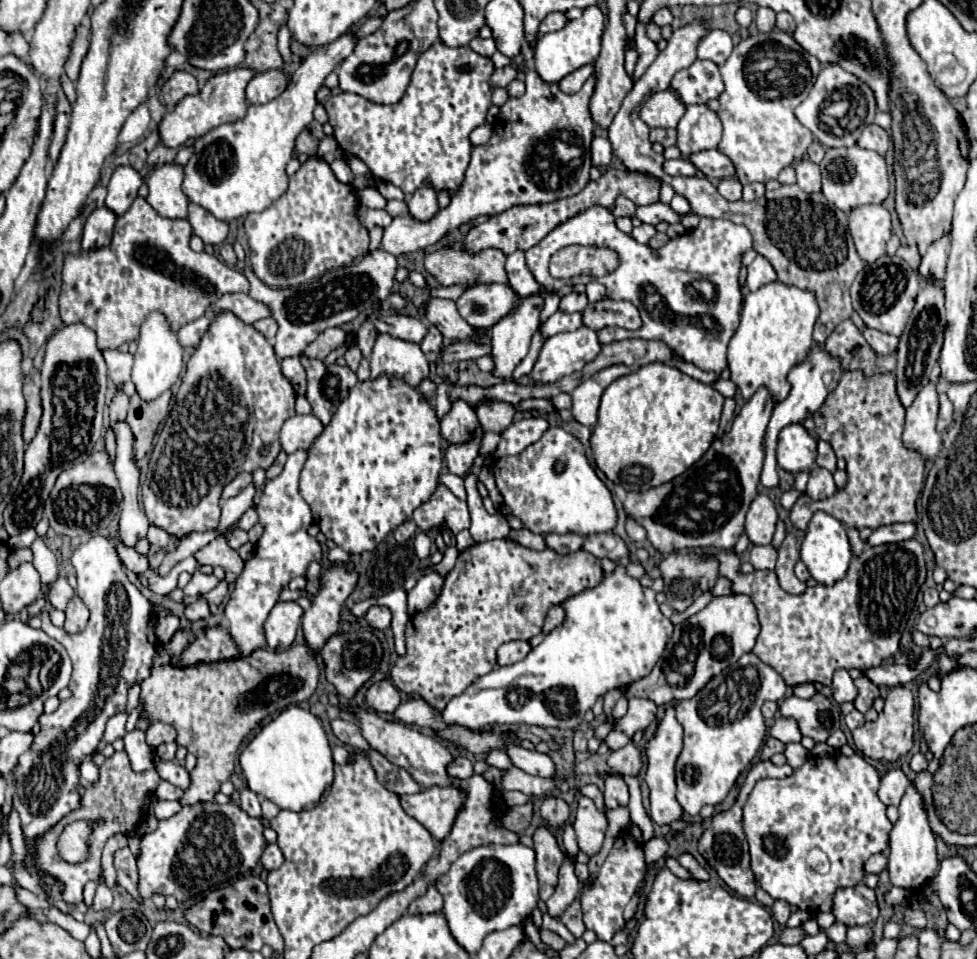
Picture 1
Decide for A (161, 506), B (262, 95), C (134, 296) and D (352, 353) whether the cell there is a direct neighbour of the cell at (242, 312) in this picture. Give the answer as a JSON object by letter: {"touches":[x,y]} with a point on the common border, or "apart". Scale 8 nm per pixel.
{"A":{"touches":[235,315]},"B":"apart","C":{"touches":[222,295]},"D":"apart"}

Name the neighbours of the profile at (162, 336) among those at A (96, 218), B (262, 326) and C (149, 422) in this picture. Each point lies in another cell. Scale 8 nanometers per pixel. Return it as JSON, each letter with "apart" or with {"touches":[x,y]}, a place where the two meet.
{"A":"apart","B":"apart","C":{"touches":[155,398]}}

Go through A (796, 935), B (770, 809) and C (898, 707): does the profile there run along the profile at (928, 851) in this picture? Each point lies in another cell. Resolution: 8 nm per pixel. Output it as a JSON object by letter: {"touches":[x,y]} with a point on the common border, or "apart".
{"A":"apart","B":{"touches":[888,837]},"C":"apart"}

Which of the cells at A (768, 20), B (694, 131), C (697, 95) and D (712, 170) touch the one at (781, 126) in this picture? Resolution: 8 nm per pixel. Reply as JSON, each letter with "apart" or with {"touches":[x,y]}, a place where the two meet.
{"A":{"touches":[765,31]},"B":{"touches":[722,129]},"C":{"touches":[722,82]},"D":{"touches":[729,159]}}

